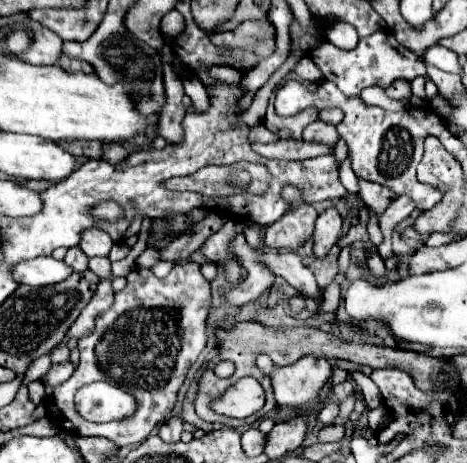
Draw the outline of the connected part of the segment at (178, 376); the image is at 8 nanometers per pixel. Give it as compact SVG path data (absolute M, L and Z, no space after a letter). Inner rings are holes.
M192 260L178 262L166 278L156 278L150 268L134 268L130 272L130 276L126 276L126 278L130 282L122 292L116 294L114 306L96 318L96 330L90 336L84 336L78 340L80 366L74 370L72 378L56 388L46 386L46 396L48 396L46 402L50 408L48 416L50 416L52 424L56 424L60 430L70 430L78 436L104 436L104 438L116 442L118 446L140 444L172 412L172 408L176 404L178 390L186 380L188 368L192 366L192 362L198 358L198 354L206 346L206 318L208 318L208 310L212 304L212 286L202 276L200 264L196 264ZM96 380L114 382L124 392L130 392L138 402L134 416L130 416L126 420L106 422L106 424L96 424L96 422L82 418L76 410L74 394L82 386L96 382Z

